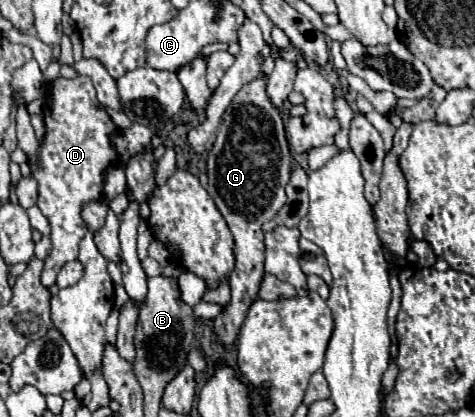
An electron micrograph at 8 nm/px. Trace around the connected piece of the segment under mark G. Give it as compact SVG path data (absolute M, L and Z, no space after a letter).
M260 75L256 81L244 85L238 95L232 99L232 105L228 107L228 111L224 113L224 123L220 125L216 137L214 137L214 145L208 151L208 195L214 199L218 211L222 213L222 217L226 219L230 233L234 237L234 269L230 273L230 287L232 287L232 301L228 303L226 311L222 315L218 315L214 319L214 331L218 335L218 339L224 345L234 345L238 331L246 319L246 311L250 307L250 303L258 297L258 289L260 289L260 281L264 275L264 233L262 233L262 225L270 219L274 219L274 215L280 211L280 207L286 203L286 193L284 187L290 179L290 149L288 149L288 141L284 137L284 125L282 125L282 117L278 113L278 109L270 103L268 95L266 95L266 77Z

